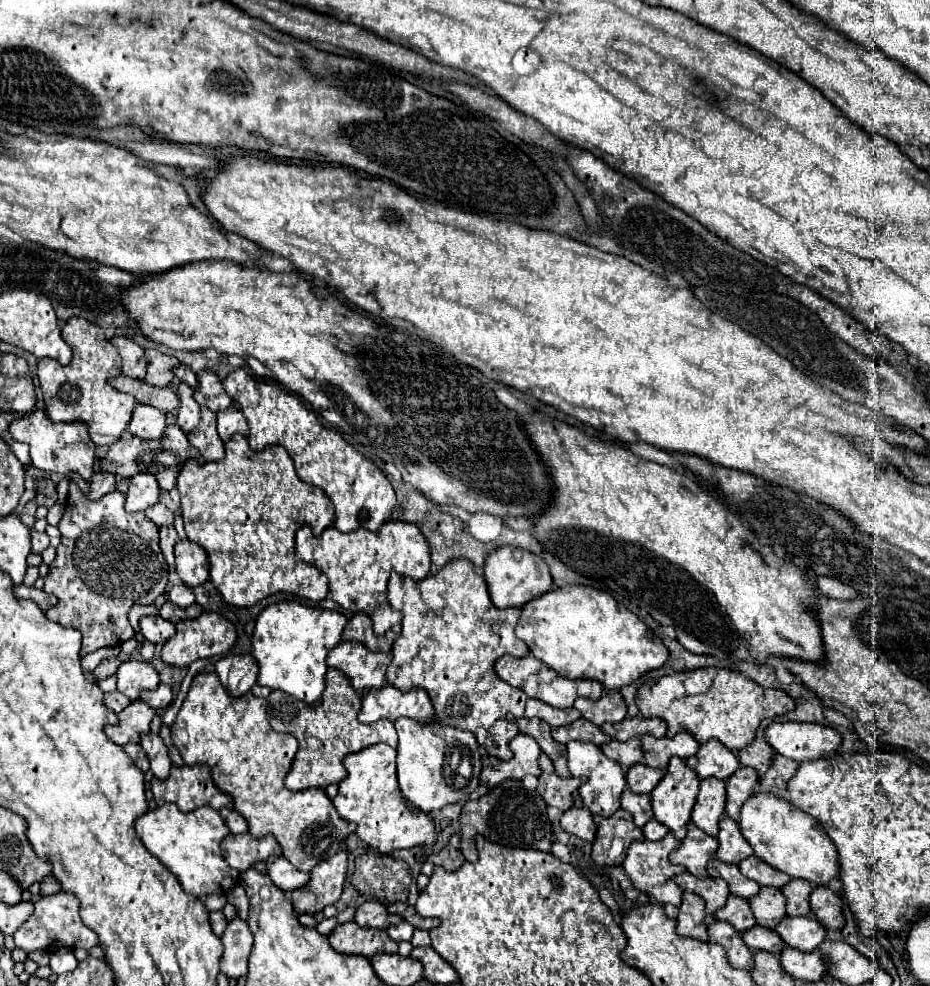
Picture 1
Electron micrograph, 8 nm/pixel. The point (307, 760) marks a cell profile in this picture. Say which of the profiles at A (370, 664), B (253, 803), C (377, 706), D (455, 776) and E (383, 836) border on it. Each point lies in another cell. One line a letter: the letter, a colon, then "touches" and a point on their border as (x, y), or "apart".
A: touches (348, 679)
B: touches (294, 754)
C: touches (372, 722)
D: touches (396, 733)
E: touches (357, 751)

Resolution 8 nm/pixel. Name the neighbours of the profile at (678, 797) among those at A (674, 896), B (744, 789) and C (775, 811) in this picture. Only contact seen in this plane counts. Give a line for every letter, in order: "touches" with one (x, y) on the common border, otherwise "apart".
A: touches (674, 836)
B: apart
C: apart

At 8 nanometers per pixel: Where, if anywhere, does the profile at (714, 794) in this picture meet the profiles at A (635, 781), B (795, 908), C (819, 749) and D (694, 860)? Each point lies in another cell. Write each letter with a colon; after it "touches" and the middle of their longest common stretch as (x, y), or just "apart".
A: apart
B: apart
C: apart
D: touches (702, 830)

